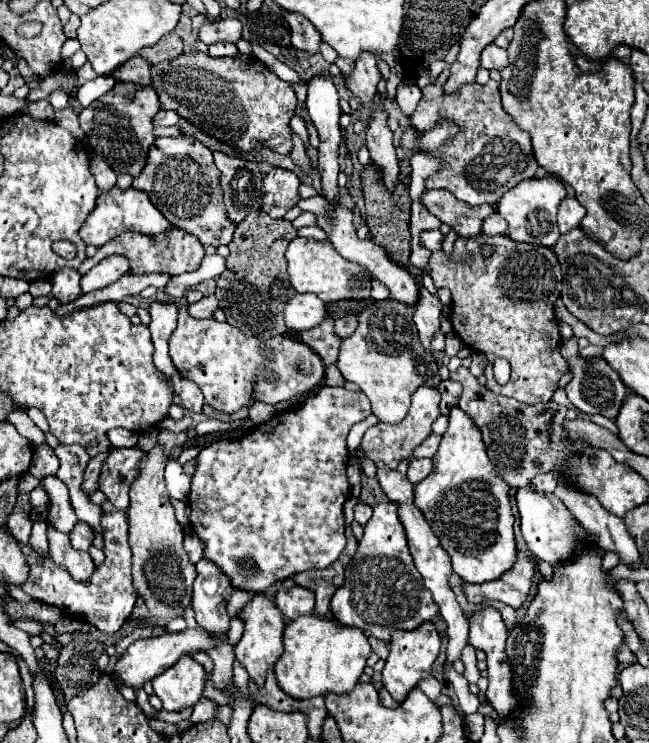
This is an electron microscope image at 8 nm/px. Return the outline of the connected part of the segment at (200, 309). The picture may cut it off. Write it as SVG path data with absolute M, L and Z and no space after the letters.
M210 295L210 297L204 297L202 301L194 303L194 305L188 305L188 315L196 317L196 319L206 319L206 317L212 317L216 307L218 307L216 297Z

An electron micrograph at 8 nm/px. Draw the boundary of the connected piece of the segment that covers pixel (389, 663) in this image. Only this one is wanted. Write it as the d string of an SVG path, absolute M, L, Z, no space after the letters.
M430 621L416 627L416 631L394 631L392 633L390 655L382 669L382 683L394 701L402 703L406 699L408 691L414 689L420 679L430 677L432 663L436 661L438 651L440 651L440 635L438 635L434 623L430 623Z

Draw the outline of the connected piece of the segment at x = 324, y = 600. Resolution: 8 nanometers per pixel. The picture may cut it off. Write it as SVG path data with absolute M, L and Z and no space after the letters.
M350 527L346 529L346 535L350 539L348 547L346 547L346 553L342 553L342 557L332 563L330 567L326 567L324 571L302 571L302 573L296 573L292 575L294 583L300 585L300 587L306 587L306 589L314 589L314 595L316 595L316 607L314 607L314 613L320 615L320 617L326 617L328 611L330 611L330 599L334 595L334 591L344 583L344 563L350 561L350 553L352 553L352 543L356 545L356 541L352 539L352 533L350 533Z

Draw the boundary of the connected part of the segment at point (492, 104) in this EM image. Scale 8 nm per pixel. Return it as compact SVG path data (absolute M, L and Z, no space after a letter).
M490 79L486 85L468 83L452 95L420 99L416 111L410 115L410 123L416 127L418 135L436 127L442 119L456 123L458 133L432 151L432 157L442 161L442 167L426 179L426 189L448 189L468 205L496 205L506 191L536 175L538 165L532 153L530 135L520 131L516 123L512 123L512 117L502 109L496 81Z

